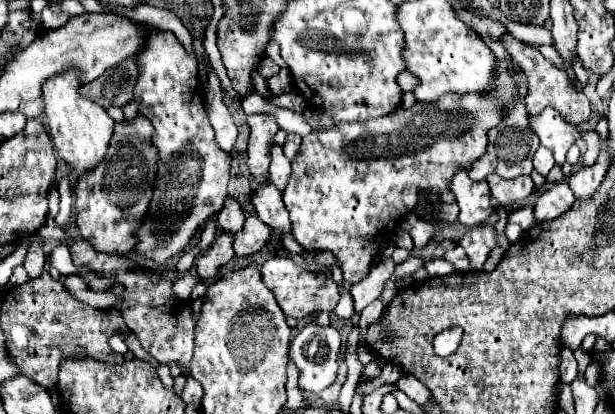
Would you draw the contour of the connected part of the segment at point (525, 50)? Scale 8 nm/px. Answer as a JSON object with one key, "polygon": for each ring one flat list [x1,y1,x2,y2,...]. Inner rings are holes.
{"polygon":[[508,32,502,36,502,42,504,42,504,46,506,46,506,50,508,50,508,54,510,56,514,56,514,60,520,64,520,68,524,70,524,74,528,76,528,96,526,96,526,110,528,110,528,114,530,116,536,116,536,114,540,114,544,108,554,108,560,116,562,116,562,120,566,120,568,124,580,124,580,122,584,122,584,120,588,120,588,116,590,116,590,102,588,102,588,98,582,94,582,92,576,92,574,88,570,88,570,84,568,84,568,80,566,80,566,74,560,70,560,68,556,68,550,60,546,60,540,52,536,52,536,50,532,50,530,46,526,46,526,44,522,44,520,40,516,40,514,36,510,36]]}

